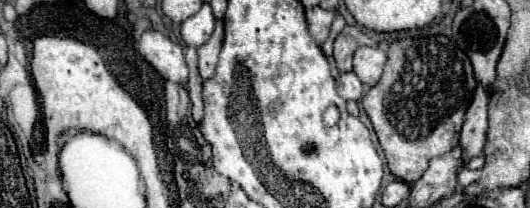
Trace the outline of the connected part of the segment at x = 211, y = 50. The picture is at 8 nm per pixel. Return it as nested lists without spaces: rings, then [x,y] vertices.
[[[217,21],[211,39],[197,49],[199,51],[199,65],[197,67],[199,67],[199,75],[203,79],[209,79],[215,73],[217,57],[221,51],[221,41],[223,41],[223,21]]]

